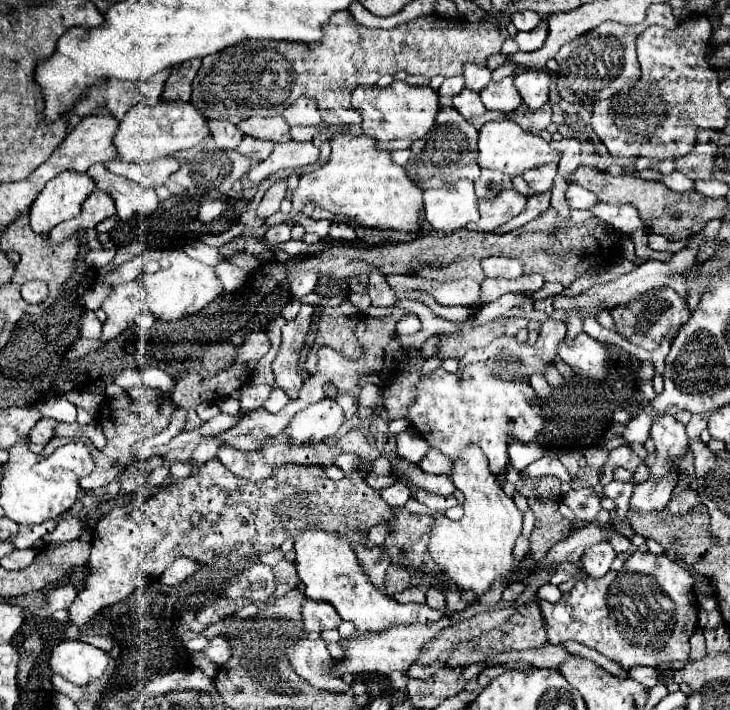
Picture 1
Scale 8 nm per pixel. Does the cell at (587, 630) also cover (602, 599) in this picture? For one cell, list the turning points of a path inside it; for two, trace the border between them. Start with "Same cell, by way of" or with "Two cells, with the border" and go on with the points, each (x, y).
Same cell, by way of (590, 628), (579, 609)

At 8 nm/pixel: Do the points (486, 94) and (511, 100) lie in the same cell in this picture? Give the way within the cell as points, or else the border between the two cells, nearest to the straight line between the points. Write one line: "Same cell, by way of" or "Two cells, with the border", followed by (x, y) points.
Same cell, by way of (506, 100)

